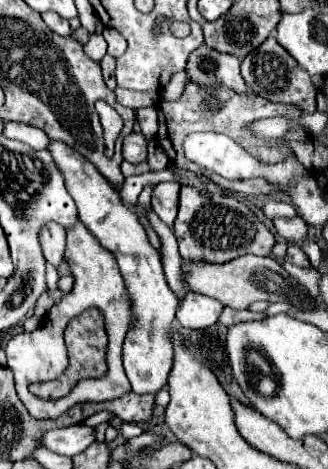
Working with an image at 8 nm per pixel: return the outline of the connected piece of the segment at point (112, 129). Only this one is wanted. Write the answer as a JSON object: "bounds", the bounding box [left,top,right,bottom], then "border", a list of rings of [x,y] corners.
{"bounds":[95,101,123,158],"border":[[[98,101],[95,104],[95,109],[100,115],[100,123],[102,123],[102,129],[104,129],[104,143],[106,143],[106,155],[111,158],[114,154],[114,143],[116,143],[116,137],[120,135],[123,127],[123,119],[114,111],[112,107],[108,107],[104,101]]]}

